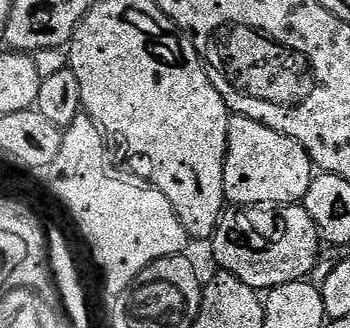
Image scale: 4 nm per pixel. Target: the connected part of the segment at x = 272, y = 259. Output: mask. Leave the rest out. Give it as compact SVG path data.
M303 204L250 205L225 212L210 238L210 244L212 257L223 272L234 275L251 289L267 291L305 280L320 257L322 238Z

